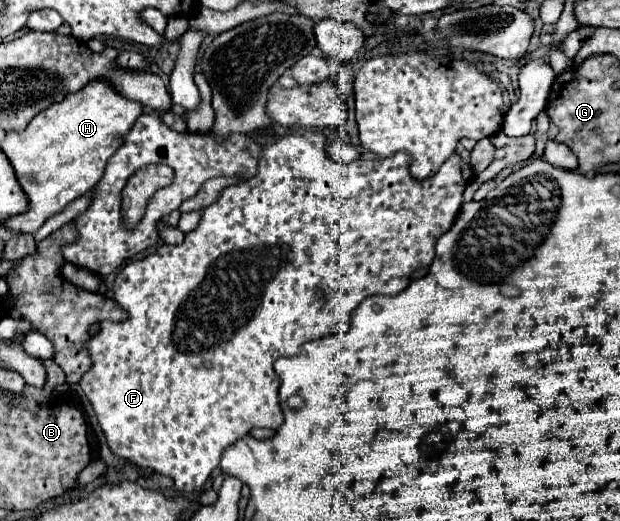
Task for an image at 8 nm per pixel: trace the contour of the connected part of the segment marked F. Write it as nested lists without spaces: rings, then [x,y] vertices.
[[[307,131],[305,135],[297,133],[285,135],[281,141],[269,145],[263,151],[259,159],[259,171],[251,181],[241,181],[237,185],[225,187],[219,199],[201,211],[199,227],[187,233],[181,245],[161,245],[155,253],[147,255],[145,259],[127,263],[115,279],[113,293],[115,301],[129,313],[129,319],[123,323],[103,321],[99,333],[91,337],[91,341],[87,343],[93,367],[81,377],[79,385],[97,413],[99,425],[107,437],[107,445],[111,447],[113,455],[129,459],[143,469],[151,467],[155,473],[171,477],[179,491],[191,491],[191,493],[203,491],[203,485],[213,473],[213,469],[219,465],[225,447],[247,435],[253,427],[269,427],[269,429],[281,427],[283,413],[279,407],[279,377],[273,371],[273,363],[279,357],[297,355],[301,345],[311,339],[321,339],[327,335],[345,335],[349,331],[353,311],[365,297],[401,293],[409,285],[409,275],[413,271],[431,265],[435,257],[435,243],[443,233],[451,229],[463,203],[463,191],[467,183],[473,179],[471,165],[463,161],[457,153],[453,153],[431,179],[415,179],[409,173],[411,155],[403,151],[383,161],[357,159],[349,165],[341,165],[333,161],[329,155],[325,155],[327,141],[329,137],[319,131]]]

